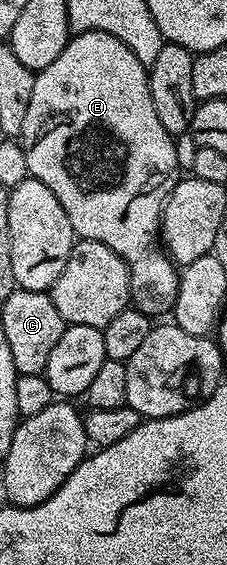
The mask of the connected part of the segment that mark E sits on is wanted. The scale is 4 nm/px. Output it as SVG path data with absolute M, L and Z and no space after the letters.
M82 31L73 34L69 38L66 49L62 49L62 53L58 53L54 65L46 65L46 69L36 72L34 94L30 96L30 109L26 109L26 125L22 125L22 133L19 138L22 140L22 146L26 153L29 176L42 181L42 185L46 185L46 189L50 189L50 193L54 193L54 197L58 197L58 205L62 205L62 209L66 209L66 217L70 217L70 225L76 230L77 236L90 241L102 241L106 245L110 245L110 249L114 249L114 253L118 253L124 258L132 278L135 310L153 317L159 317L163 311L164 314L171 312L178 293L180 276L177 264L173 263L158 246L158 232L164 203L168 199L168 194L174 189L181 168L175 156L175 138L170 133L166 133L162 121L158 121L158 113L154 109L154 97L150 97L146 64L138 61L138 57L134 57L134 53L130 53L126 44L118 41L118 37L114 37L110 33Z

